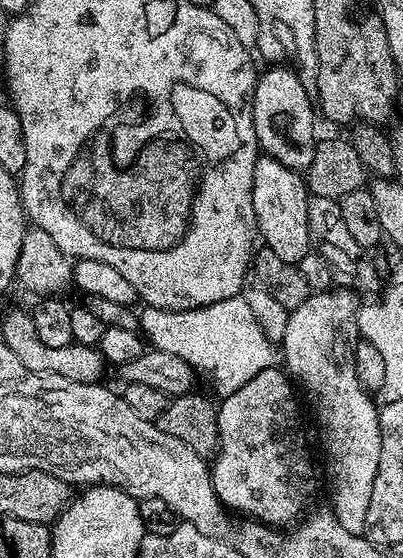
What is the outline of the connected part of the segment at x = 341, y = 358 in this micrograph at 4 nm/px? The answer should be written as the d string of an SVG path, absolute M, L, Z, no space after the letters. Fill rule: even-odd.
M339 287L337 290L314 292L291 311L288 330L284 330L280 345L280 356L285 371L314 395L314 412L323 428L322 444L331 460L326 468L330 475L330 488L334 491L329 507L348 534L364 536L372 482L376 482L376 470L380 466L382 421L379 405L374 405L375 397L356 378L354 347L360 339L359 307L359 297L351 289Z

